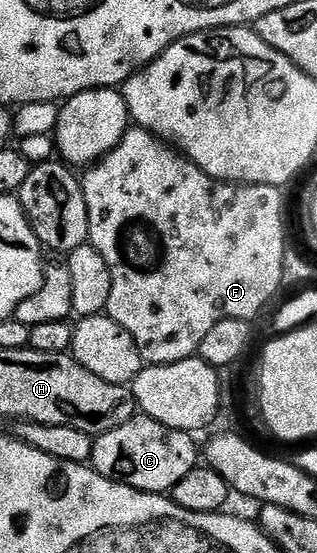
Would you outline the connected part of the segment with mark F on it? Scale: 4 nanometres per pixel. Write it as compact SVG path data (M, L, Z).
M141 128L127 130L120 144L116 144L112 152L108 152L89 167L81 175L80 181L84 192L84 204L88 204L89 245L94 246L96 252L100 252L100 256L104 256L108 272L112 272L112 296L108 296L105 313L112 320L116 320L116 324L120 324L124 332L129 332L132 340L136 340L136 348L140 348L143 363L163 366L195 357L200 344L204 344L204 336L208 336L208 331L216 328L220 320L225 318L254 320L254 317L273 300L274 293L283 289L282 273L288 241L286 241L286 222L282 219L283 191L279 187L219 182L217 178L204 173L195 162L190 161L173 145L163 142L149 130Z

